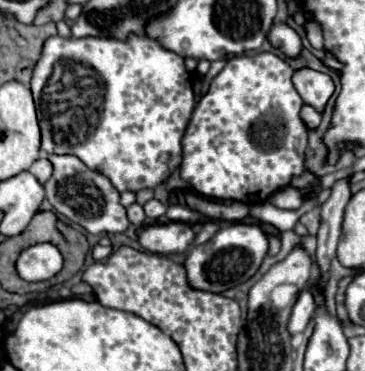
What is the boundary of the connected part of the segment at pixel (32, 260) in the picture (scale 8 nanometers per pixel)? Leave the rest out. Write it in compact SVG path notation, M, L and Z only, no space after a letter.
M38 243L20 253L16 269L24 281L44 281L60 273L62 255L52 243Z

